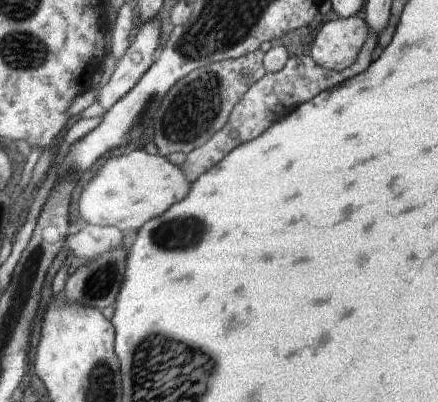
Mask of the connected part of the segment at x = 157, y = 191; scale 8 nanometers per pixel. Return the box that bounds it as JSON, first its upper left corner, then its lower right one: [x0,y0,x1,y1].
[79,150,191,231]

